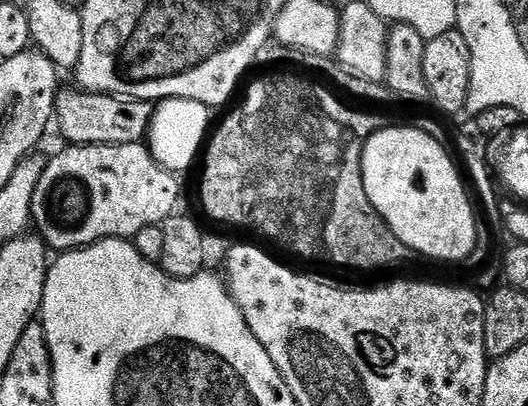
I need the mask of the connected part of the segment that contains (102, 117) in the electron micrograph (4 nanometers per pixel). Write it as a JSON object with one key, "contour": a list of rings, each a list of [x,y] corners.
{"contour":[[[79,88],[61,89],[56,96],[55,125],[60,125],[60,134],[65,143],[74,146],[117,146],[118,144],[143,143],[148,137],[148,126],[152,122],[153,103],[137,98],[117,98],[115,94],[90,94]]]}

